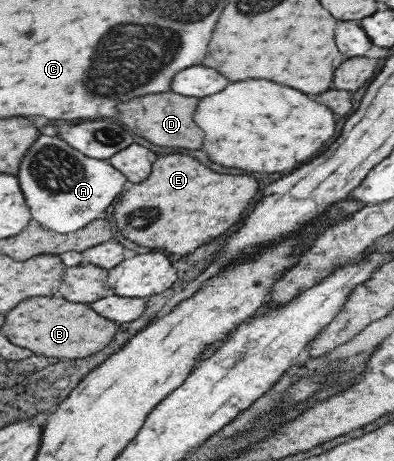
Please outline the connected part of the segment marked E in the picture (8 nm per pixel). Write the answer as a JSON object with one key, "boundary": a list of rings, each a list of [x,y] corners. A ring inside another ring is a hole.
{"boundary":[[[167,155],[167,157],[159,157],[159,161],[153,165],[151,177],[139,185],[133,185],[123,199],[114,207],[115,213],[111,213],[111,219],[115,219],[115,223],[133,243],[141,245],[141,247],[153,247],[153,249],[165,249],[177,255],[189,255],[193,251],[197,251],[201,245],[211,243],[213,239],[221,237],[223,233],[227,233],[235,223],[241,221],[243,213],[249,207],[249,201],[253,199],[253,195],[257,193],[257,181],[251,177],[233,177],[233,175],[219,175],[213,173],[211,169],[203,167],[197,159],[187,157],[187,155]],[[143,211],[157,211],[157,221],[153,221],[151,225],[145,225],[145,217],[147,213]]]}

